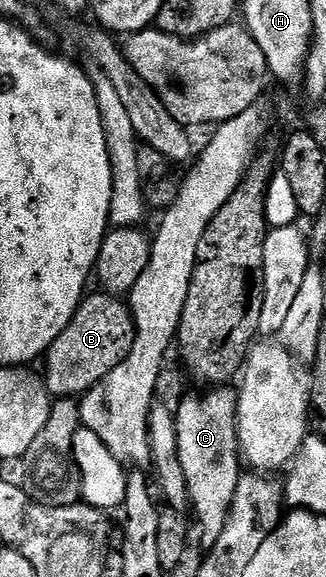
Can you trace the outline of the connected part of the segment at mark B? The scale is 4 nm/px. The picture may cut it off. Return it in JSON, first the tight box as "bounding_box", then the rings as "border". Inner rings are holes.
{"bounding_box":[43,295,133,398],"border":[[[86,295],[71,322],[55,338],[43,357],[43,383],[50,397],[77,398],[96,386],[119,362],[127,358],[133,345],[133,313],[124,299],[116,295]]]}

